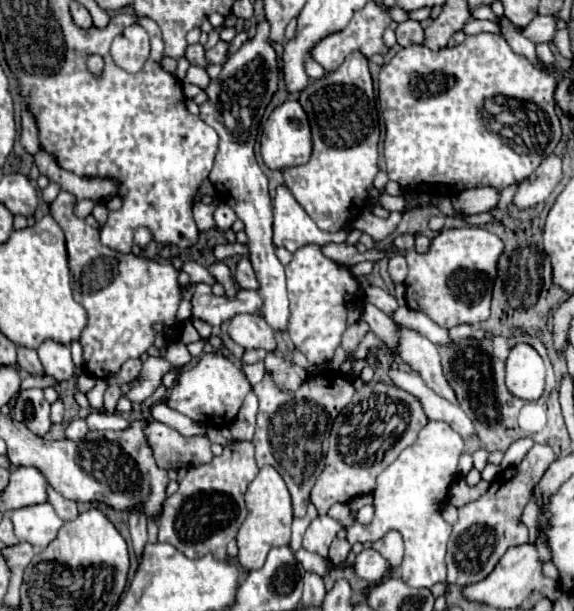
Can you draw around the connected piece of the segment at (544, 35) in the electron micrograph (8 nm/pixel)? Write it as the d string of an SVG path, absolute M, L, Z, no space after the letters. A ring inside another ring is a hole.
M536 16L528 26L522 28L522 34L528 40L538 42L550 42L556 34L556 18L554 16Z

